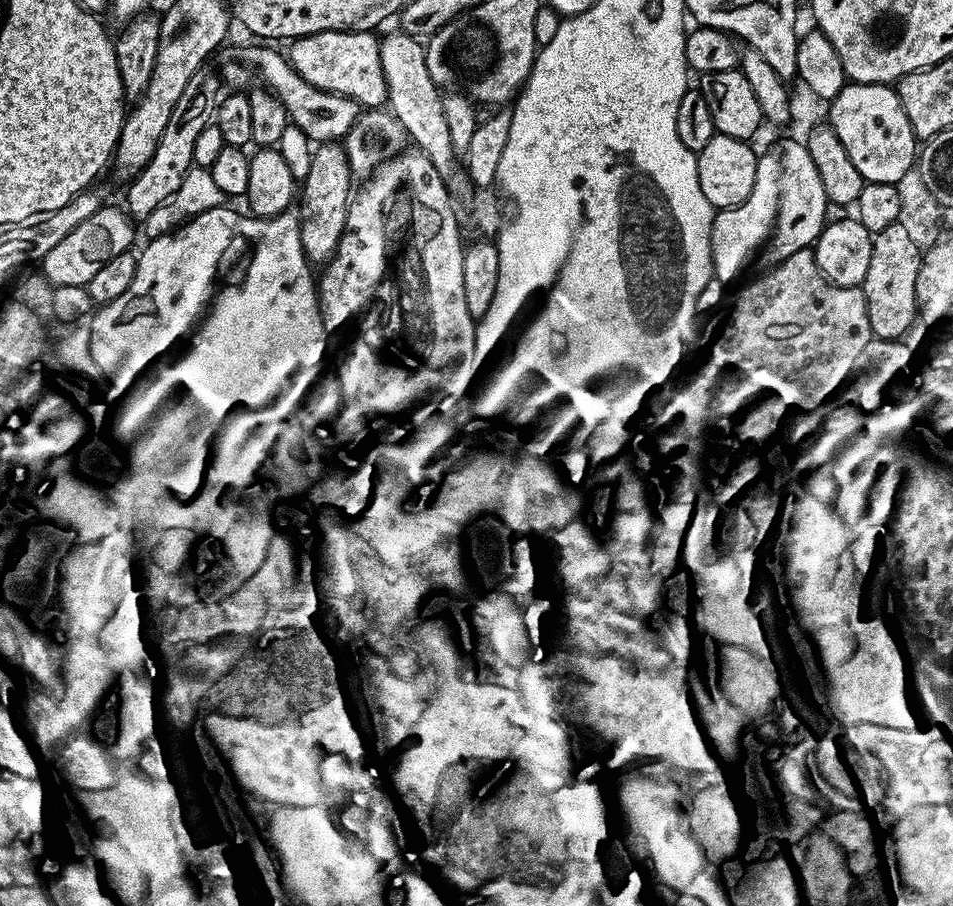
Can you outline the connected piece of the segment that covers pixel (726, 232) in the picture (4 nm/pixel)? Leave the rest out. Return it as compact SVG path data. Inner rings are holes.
M780 140L768 153L761 155L756 162L756 177L754 178L754 190L750 190L750 198L746 198L746 202L742 202L733 208L719 209L712 218L712 271L715 279L731 282L736 280L743 274L744 268L748 268L757 260L760 264L768 264L764 266L775 266L781 264L786 258L790 258L790 254L794 254L803 248L812 248L816 240L820 237L820 232L826 223L824 215L830 211L830 205L826 198L826 190L822 190L822 178L818 178L818 169L814 166L814 158L810 158L810 150L807 143L796 140Z

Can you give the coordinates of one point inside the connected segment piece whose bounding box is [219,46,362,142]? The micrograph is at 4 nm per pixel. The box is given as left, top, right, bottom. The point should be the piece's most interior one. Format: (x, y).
(323, 116)

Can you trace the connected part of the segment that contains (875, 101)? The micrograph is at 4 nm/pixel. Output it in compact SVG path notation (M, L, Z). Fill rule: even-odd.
M848 82L827 108L827 123L838 134L846 154L850 154L850 162L858 166L858 174L865 182L895 185L902 174L913 171L918 160L918 141L895 87Z

